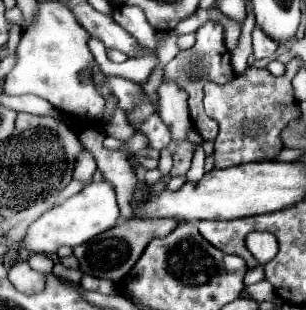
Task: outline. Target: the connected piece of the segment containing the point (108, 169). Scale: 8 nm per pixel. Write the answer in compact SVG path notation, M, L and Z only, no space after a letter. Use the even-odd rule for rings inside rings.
M89 127L79 133L79 139L83 147L95 157L99 171L103 173L103 179L107 179L117 193L117 203L120 209L120 220L131 220L133 218L133 193L137 187L135 169L129 163L125 153L109 151L101 145L101 141L95 139L95 127Z

